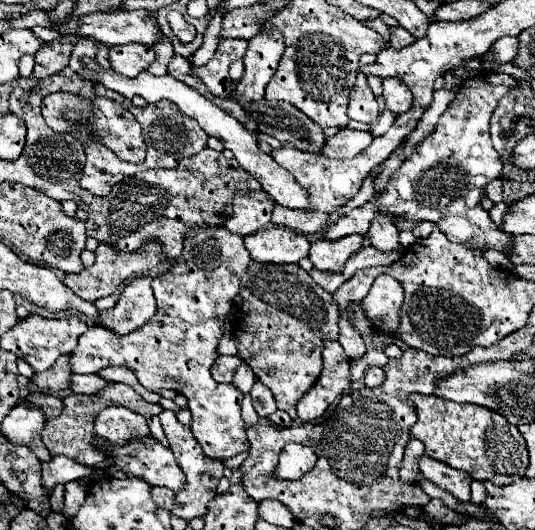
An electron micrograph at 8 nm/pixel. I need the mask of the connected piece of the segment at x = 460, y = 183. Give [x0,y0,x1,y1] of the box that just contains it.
[321,73,515,255]

